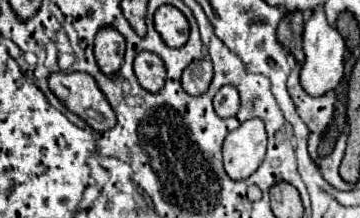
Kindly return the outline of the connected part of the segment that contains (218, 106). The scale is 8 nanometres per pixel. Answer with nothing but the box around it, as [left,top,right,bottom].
[213,85,239,117]

